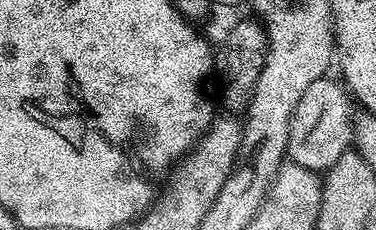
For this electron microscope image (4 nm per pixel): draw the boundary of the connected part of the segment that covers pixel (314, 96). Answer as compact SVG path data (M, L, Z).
M332 78L314 82L314 86L306 89L298 106L294 106L294 114L290 118L290 134L288 135L287 159L291 163L308 168L317 174L332 168L344 152L354 144L354 100L346 91L343 83L335 84Z

